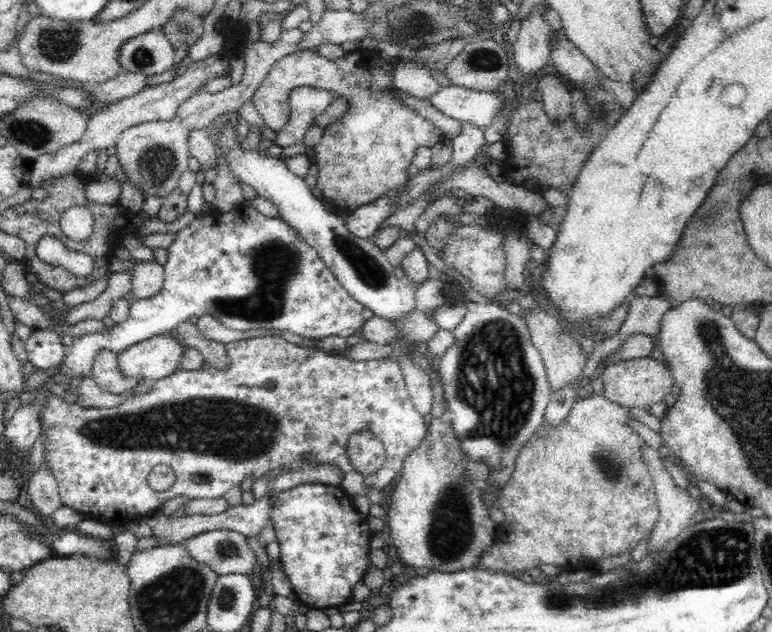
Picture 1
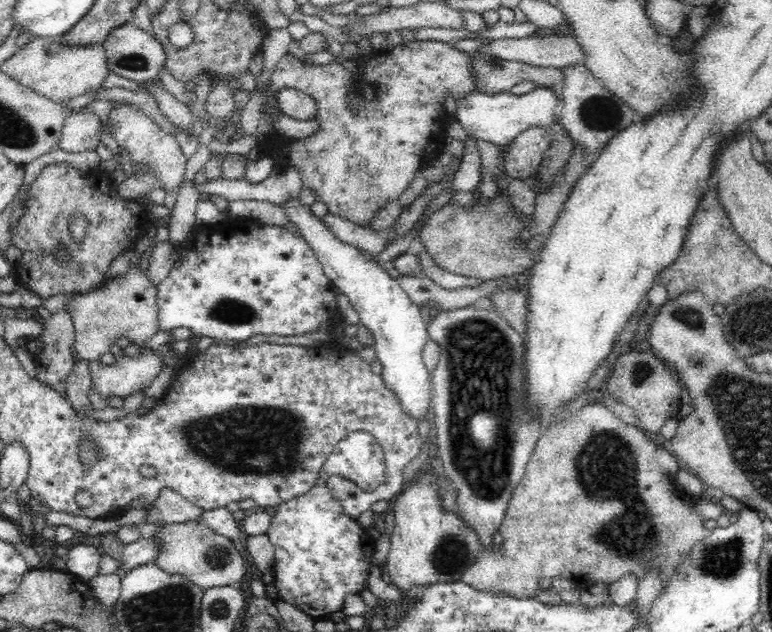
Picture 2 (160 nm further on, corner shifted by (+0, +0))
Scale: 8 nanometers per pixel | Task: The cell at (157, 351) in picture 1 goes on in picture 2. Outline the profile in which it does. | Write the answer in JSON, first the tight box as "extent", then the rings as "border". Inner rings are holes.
{"extent":[88,349,162,401],"border":[[[146,349],[146,354],[142,354],[139,358],[130,358],[126,355],[124,358],[116,359],[115,363],[110,366],[103,365],[101,361],[88,361],[90,388],[96,390],[106,401],[114,396],[125,399],[147,389],[162,367],[162,356],[158,356],[154,351],[148,349]]]}

